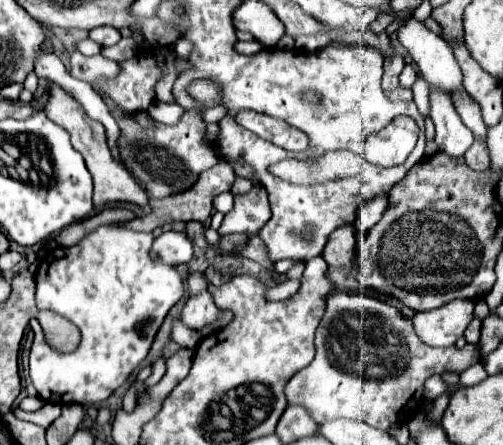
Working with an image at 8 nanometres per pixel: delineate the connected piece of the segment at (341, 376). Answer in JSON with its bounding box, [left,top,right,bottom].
[285,291,479,429]

